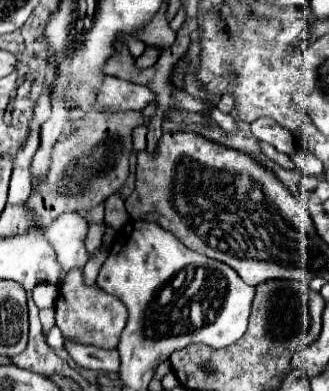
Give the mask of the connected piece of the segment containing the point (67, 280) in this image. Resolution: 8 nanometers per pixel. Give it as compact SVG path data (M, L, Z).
M70 270L64 276L56 300L56 326L62 330L64 342L74 340L84 346L116 350L126 320L128 320L126 306L118 298L100 290L98 286L86 286L82 270Z

